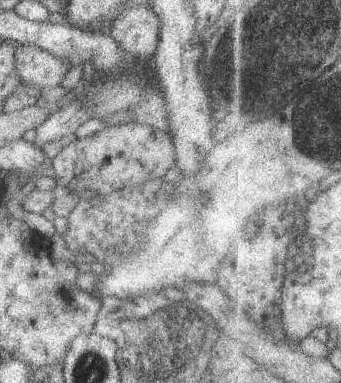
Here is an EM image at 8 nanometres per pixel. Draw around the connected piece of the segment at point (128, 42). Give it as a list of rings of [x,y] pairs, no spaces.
[[[132,8],[122,12],[118,24],[107,34],[117,41],[121,49],[136,55],[139,58],[148,60],[156,52],[162,20],[158,14],[154,14],[150,8]]]

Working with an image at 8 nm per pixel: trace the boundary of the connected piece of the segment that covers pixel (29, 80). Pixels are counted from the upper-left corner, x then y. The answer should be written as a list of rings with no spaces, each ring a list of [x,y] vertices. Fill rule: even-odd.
[[[16,45],[15,72],[22,84],[44,89],[61,85],[71,64],[34,46]]]

